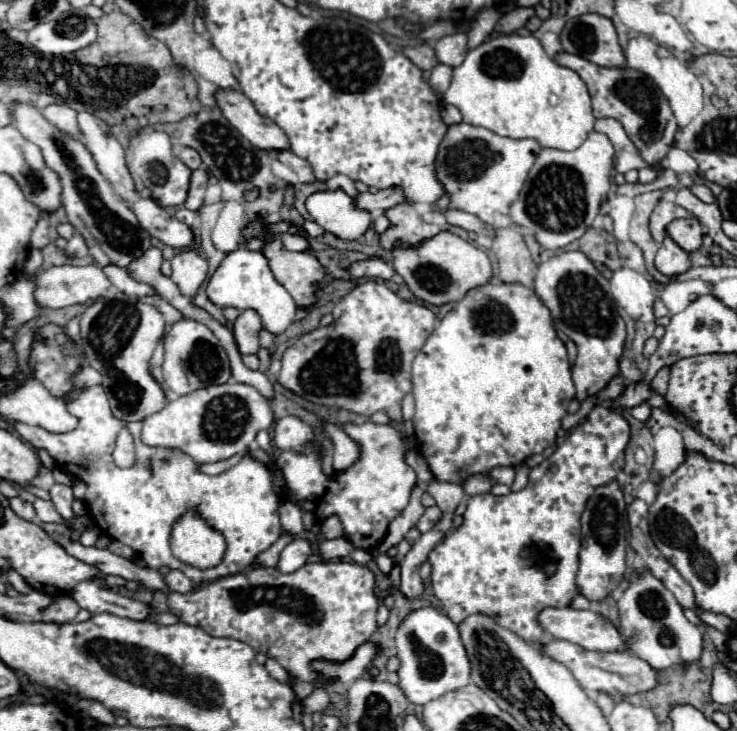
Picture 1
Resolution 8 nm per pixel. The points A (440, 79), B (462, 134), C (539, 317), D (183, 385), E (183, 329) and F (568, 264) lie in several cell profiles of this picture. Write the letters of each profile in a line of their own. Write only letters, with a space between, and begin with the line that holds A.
A
B
C
D E
F

